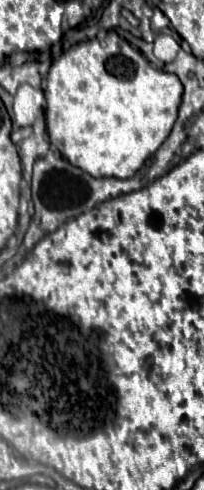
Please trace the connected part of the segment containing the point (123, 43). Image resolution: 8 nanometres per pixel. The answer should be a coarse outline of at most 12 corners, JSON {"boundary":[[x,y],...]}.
{"boundary":[[117,32],[47,74],[51,144],[131,178],[169,136],[183,84]]}

